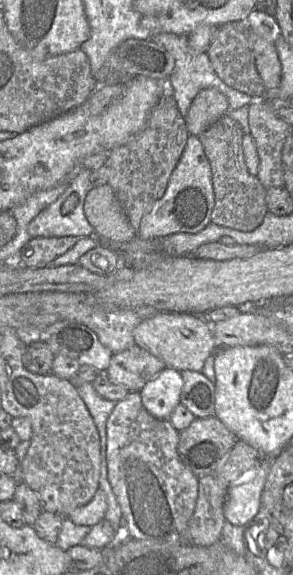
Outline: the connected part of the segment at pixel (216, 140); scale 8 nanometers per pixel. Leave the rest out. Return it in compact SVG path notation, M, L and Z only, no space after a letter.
M226 114L197 137L211 167L214 207L210 223L249 232L262 223L268 212L265 201L267 188L247 169L242 147L243 136L241 125Z

